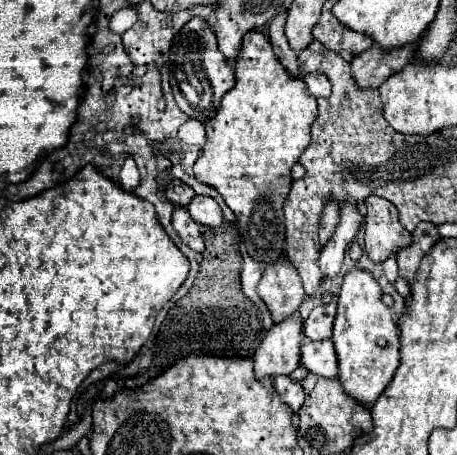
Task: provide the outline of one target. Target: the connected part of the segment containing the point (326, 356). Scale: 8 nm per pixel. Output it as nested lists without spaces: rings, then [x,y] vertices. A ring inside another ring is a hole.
[[[307,340],[301,346],[301,366],[321,378],[335,378],[337,376],[337,360],[335,348],[331,340],[321,340],[319,344]]]

